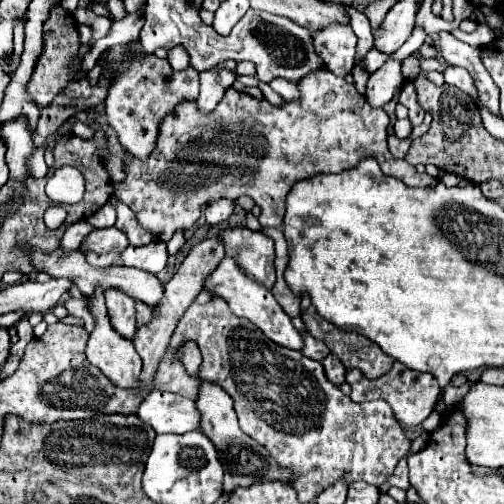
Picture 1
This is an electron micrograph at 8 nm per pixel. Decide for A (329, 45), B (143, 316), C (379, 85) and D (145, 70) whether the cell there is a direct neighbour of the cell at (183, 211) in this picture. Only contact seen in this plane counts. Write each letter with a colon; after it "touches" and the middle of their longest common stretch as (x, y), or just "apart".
A: touches (331, 71)
B: apart
C: touches (368, 104)
D: touches (158, 132)

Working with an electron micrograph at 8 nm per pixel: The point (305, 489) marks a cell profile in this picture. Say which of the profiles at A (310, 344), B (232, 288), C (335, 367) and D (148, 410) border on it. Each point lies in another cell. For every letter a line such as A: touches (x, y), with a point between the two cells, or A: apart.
A: touches (309, 357)
B: touches (255, 325)
C: touches (326, 376)
D: touches (176, 393)

